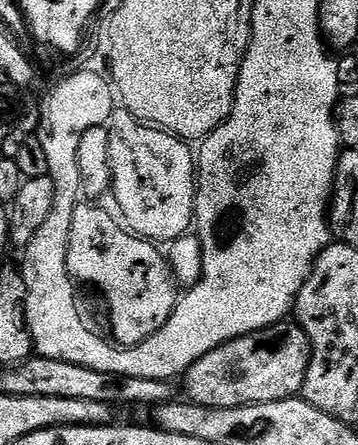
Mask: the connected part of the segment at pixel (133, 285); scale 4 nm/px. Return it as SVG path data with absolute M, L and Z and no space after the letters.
M100 192L100 194L96 194L96 204L98 204L98 210L80 208L78 212L72 214L72 222L68 222L70 240L68 247L64 249L64 274L68 277L68 290L72 290L72 306L76 306L76 318L80 318L80 326L84 326L84 330L88 330L88 334L92 334L92 338L96 338L96 342L109 346L109 349L121 349L122 351L129 348L139 348L141 344L146 344L146 340L150 340L150 336L154 336L160 331L162 324L166 324L166 320L170 320L178 301L178 293L176 294L178 283L173 277L169 259L163 253L160 255L161 247L157 243L133 234L125 225L125 208L121 206L120 200L102 198L102 192Z

